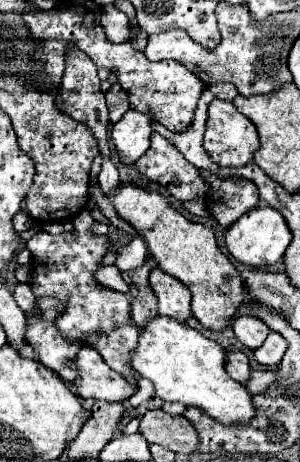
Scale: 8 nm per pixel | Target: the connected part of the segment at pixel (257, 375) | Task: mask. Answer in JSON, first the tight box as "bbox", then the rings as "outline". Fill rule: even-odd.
{"bbox":[245,370,277,394],"outline":[[[253,370],[251,378],[245,382],[245,388],[251,394],[261,394],[263,390],[267,390],[267,386],[271,382],[275,382],[275,378],[277,378],[275,372],[257,372],[257,370]]]}

